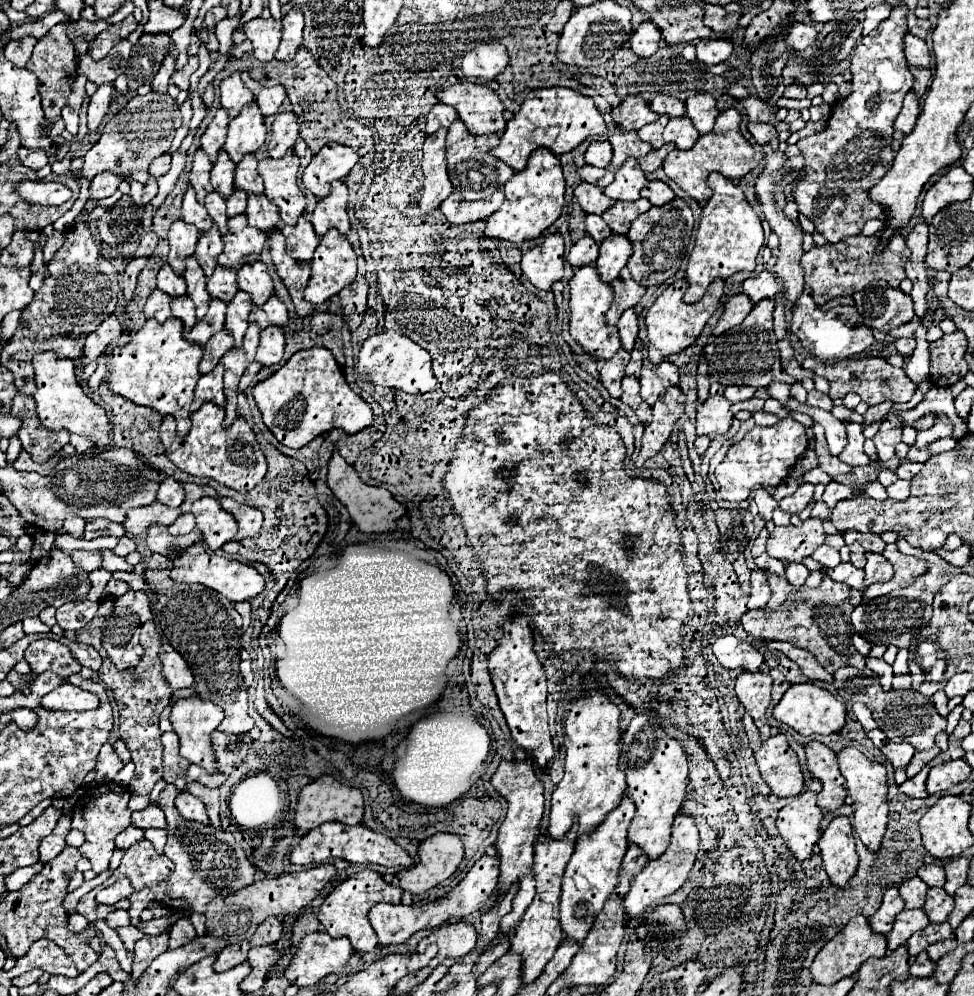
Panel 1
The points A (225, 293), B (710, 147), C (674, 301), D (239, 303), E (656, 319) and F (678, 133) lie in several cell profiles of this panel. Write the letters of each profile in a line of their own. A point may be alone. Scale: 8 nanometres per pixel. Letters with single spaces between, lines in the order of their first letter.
A
B
C E
D
F

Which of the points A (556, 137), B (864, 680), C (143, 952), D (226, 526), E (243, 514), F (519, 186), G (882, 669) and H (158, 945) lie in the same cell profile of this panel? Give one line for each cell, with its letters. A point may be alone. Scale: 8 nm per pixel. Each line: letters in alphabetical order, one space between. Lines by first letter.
A
B
C H
D
E
F
G

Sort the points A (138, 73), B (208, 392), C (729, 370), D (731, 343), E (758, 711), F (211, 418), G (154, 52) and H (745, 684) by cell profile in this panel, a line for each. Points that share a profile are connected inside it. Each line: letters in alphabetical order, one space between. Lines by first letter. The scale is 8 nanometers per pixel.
A G
B
C D
E H
F

